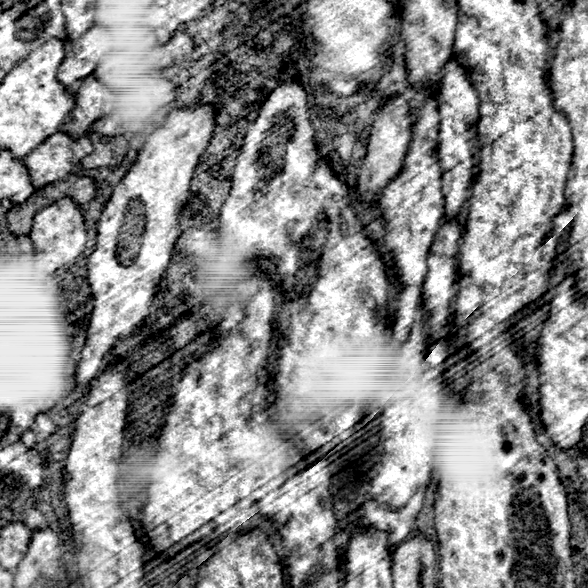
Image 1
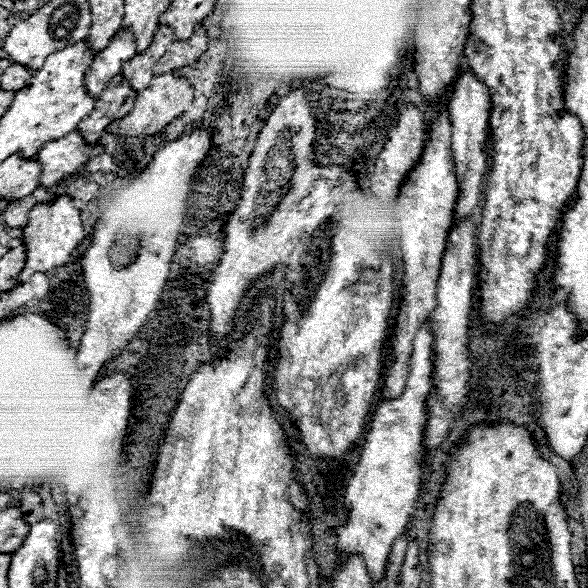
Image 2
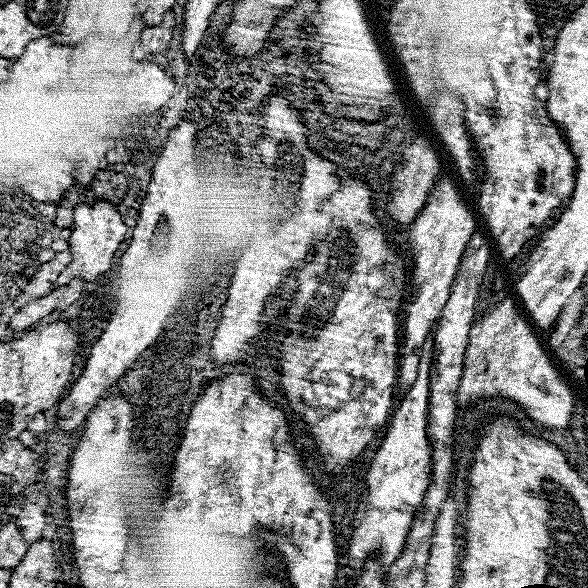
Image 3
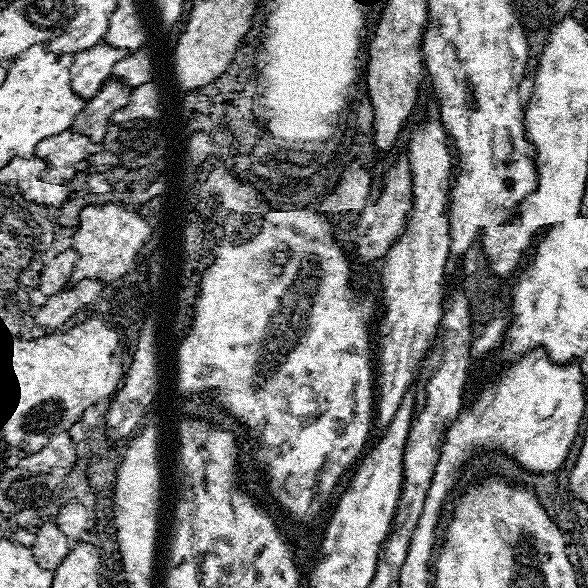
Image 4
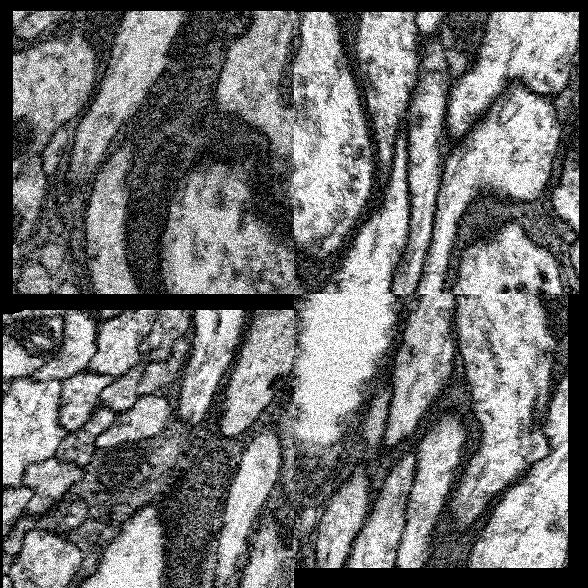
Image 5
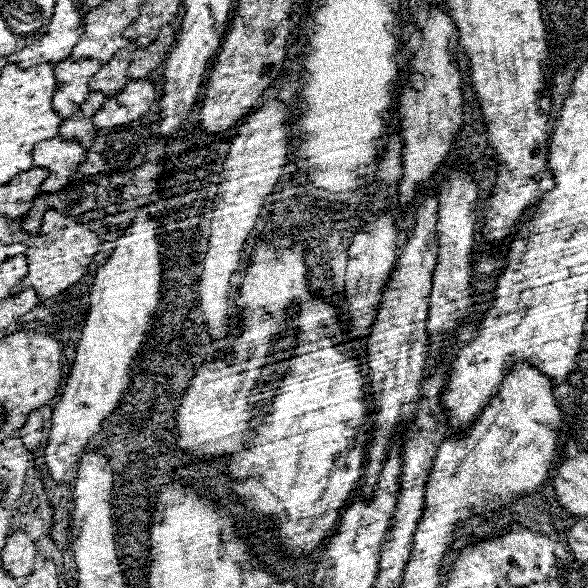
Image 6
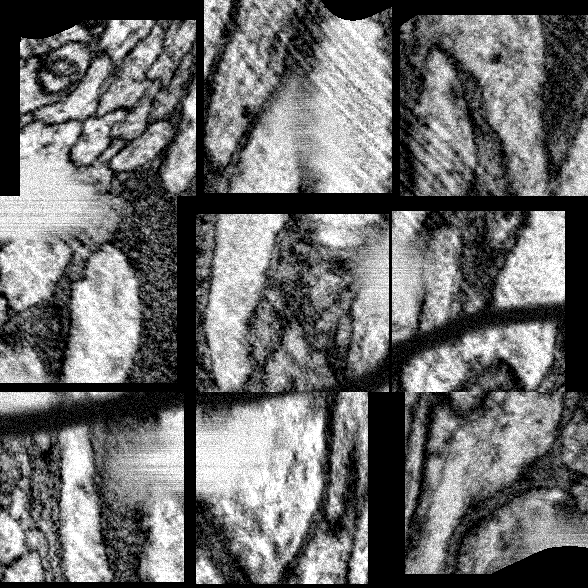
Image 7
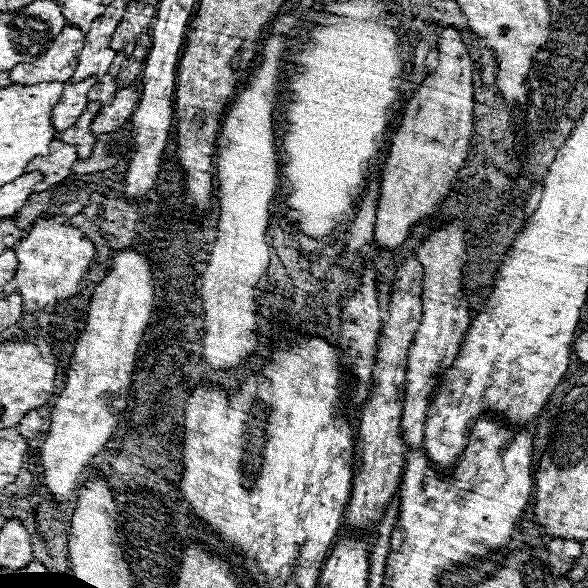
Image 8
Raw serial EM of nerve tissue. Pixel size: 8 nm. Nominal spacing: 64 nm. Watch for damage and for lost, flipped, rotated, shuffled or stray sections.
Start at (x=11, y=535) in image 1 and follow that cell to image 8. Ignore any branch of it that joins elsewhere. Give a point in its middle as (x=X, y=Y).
(x=13, y=545)

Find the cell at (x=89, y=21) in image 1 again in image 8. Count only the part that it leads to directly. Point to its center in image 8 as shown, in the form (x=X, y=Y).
(x=59, y=64)

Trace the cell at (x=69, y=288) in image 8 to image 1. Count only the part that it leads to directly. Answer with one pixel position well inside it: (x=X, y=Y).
(x=59, y=232)

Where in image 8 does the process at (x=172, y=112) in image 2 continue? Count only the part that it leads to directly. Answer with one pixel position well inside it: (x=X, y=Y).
(x=126, y=102)

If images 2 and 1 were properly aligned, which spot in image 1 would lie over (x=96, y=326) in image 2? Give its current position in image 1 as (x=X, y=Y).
(x=92, y=337)

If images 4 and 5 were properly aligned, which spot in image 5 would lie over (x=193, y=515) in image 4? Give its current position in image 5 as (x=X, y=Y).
(x=223, y=225)

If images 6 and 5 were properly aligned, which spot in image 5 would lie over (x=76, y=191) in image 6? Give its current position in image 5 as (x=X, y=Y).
(x=61, y=514)

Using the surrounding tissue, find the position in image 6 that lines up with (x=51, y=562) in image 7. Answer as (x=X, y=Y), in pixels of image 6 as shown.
(x=62, y=582)

